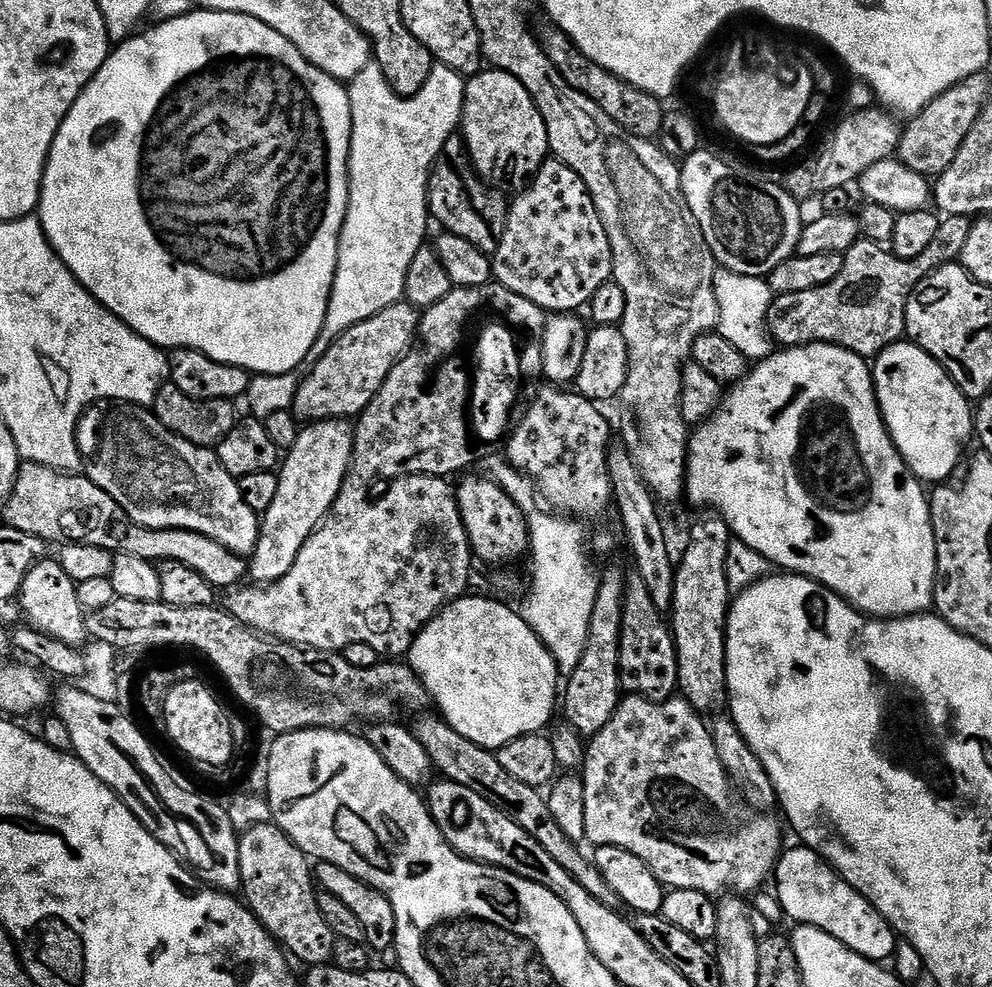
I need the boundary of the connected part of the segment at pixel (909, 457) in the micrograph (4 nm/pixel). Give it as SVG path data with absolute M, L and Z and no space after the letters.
M897 342L884 349L871 365L872 383L876 385L876 402L880 405L880 417L892 436L901 458L921 482L936 486L960 464L964 447L974 436L974 408L964 397L962 390L950 378L935 358L926 350L911 342Z

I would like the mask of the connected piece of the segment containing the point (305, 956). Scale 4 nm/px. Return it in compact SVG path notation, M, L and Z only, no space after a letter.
M264 823L245 827L239 837L238 862L243 899L273 940L289 953L292 951L304 966L329 963L338 938L330 930L326 918L322 918L322 910L316 901L318 888L314 883L313 865L303 850L275 823Z

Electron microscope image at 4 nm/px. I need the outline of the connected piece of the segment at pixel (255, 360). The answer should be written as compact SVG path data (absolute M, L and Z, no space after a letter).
M193 10L193 11L192 11L192 12L191 12L191 13L190 13L190 14L186 14L186 15L185 15L185 16L183 16L183 17L182 17L182 18L174 18L174 19L173 19L173 20L171 20L171 21L170 21L170 22L166 22L166 23L165 23L165 24L156 24L156 25L155 25L155 26L152 26L152 29L150 29L150 30L149 30L149 32L144 32L144 33L143 33L143 32L144 32L144 31L141 31L141 32L140 32L140 33L139 33L139 34L133 34L133 35L131 35L131 36L129 36L129 37L128 37L128 39L127 39L127 40L125 40L125 41L123 41L123 42L120 42L120 43L117 43L117 44L116 44L116 45L115 45L115 47L113 47L113 48L112 48L112 49L111 49L111 51L109 51L109 54L108 54L108 57L107 57L107 58L106 58L106 62L105 62L105 63L104 63L104 64L103 64L103 65L102 65L102 67L100 67L100 69L99 69L99 70L98 70L98 71L97 71L97 72L96 72L96 73L95 73L95 74L94 74L94 78L93 78L93 79L92 79L92 80L91 80L91 82L89 82L89 84L88 84L88 85L86 85L86 87L85 87L85 88L84 88L84 89L82 89L82 91L81 91L81 92L80 92L80 96L79 96L79 97L78 97L78 99L77 99L77 100L75 100L75 102L74 102L74 103L73 103L73 104L72 104L72 108L71 108L71 110L70 110L70 111L68 111L68 113L67 113L67 114L66 114L66 115L64 115L64 121L63 121L63 122L61 122L61 124L60 124L60 128L59 128L59 130L58 130L58 131L56 131L56 137L55 137L55 138L54 138L54 140L53 140L53 142L52 142L52 149L51 149L51 150L50 150L50 151L48 151L48 161L47 161L47 163L46 163L46 164L45 164L45 166L44 166L44 174L43 174L43 177L42 177L42 179L41 179L41 181L40 181L40 198L39 198L39 201L38 201L38 219L39 219L39 222L40 222L40 226L41 226L41 228L42 228L42 230L43 230L43 231L44 231L44 237L45 237L45 238L46 238L46 239L47 239L47 240L48 240L48 242L49 242L49 244L51 244L51 246L52 246L52 248L53 248L53 249L54 249L54 250L55 250L55 252L56 252L56 254L57 254L57 256L59 256L59 258L60 258L60 260L61 260L61 262L62 262L62 263L63 263L63 264L64 264L64 265L66 265L66 266L67 266L67 267L68 267L68 268L69 268L69 270L70 270L70 271L71 271L71 272L72 272L72 273L73 273L73 274L74 274L74 278L75 278L75 279L76 279L76 281L78 281L78 282L79 282L79 283L80 283L80 285L82 285L82 287L83 287L83 288L85 288L85 290L87 290L87 292L88 292L88 293L89 293L89 294L90 294L90 295L91 295L91 296L93 296L93 297L94 297L94 298L95 298L95 300L97 300L97 302L99 302L99 304L100 304L100 305L102 305L102 307L103 307L103 308L105 308L105 309L106 309L106 310L110 310L110 311L111 311L111 312L112 312L112 313L114 313L114 315L116 315L116 317L118 317L118 319L119 319L119 320L120 320L120 321L122 321L122 323L123 323L123 324L125 324L125 325L126 325L126 326L130 326L130 327L131 327L131 328L132 328L132 329L134 329L134 331L136 331L136 333L137 333L137 334L139 334L139 335L140 335L140 336L141 336L141 337L142 337L142 338L146 338L146 339L147 339L147 340L149 340L149 341L150 341L150 343L151 343L151 344L155 344L155 345L156 345L156 347L157 347L157 348L163 348L163 349L165 349L165 350L175 350L175 349L177 349L177 348L192 348L192 349L193 349L193 350L195 350L195 352L201 352L201 353L202 353L202 354L206 354L206 355L207 355L207 356L209 356L209 357L210 357L210 358L214 358L214 359L215 359L215 360L217 360L217 361L218 361L218 362L222 362L222 363L223 363L223 364L229 364L229 365L230 365L230 366L238 366L238 367L239 367L239 368L245 368L245 369L246 369L246 370L247 370L247 371L248 371L248 373L249 373L249 374L259 374L259 375L262 375L262 376L273 376L273 375L274 375L274 374L286 374L286 373L287 373L287 372L296 372L296 371L297 371L297 369L299 369L299 367L298 367L298 366L299 366L299 364L300 364L300 363L301 363L301 364L302 364L302 365L303 365L303 364L304 364L304 363L305 363L305 361L307 361L307 359L308 359L308 355L309 355L309 354L310 354L310 350L311 350L311 349L312 349L312 347L313 347L313 346L314 346L314 342L315 342L315 341L316 341L316 339L317 339L317 338L318 338L318 334L319 334L319 333L320 333L320 332L321 332L321 331L322 331L322 330L323 330L323 329L324 329L324 318L325 318L325 316L326 316L326 310L327 310L327 309L328 309L328 300L329 300L329 298L330 298L330 297L331 297L331 296L332 296L332 283L333 283L333 282L334 282L334 278L335 278L335 277L336 277L336 247L337 247L337 245L338 245L338 244L339 244L339 240L340 240L340 227L341 227L341 225L342 225L342 224L343 224L343 220L344 220L344 214L345 214L345 210L346 210L346 209L347 209L347 208L348 208L348 143L349 143L349 141L351 141L351 140L352 140L352 107L351 107L351 106L350 106L350 102L349 102L349 101L348 101L348 90L347 90L347 87L345 87L345 85L344 85L344 84L343 84L343 83L341 83L341 81L339 81L339 80L336 80L336 79L334 79L334 77L332 77L332 76L331 76L331 75L330 75L330 74L326 74L326 73L325 73L325 72L324 72L324 71L322 71L322 70L321 70L321 69L320 69L320 68L319 68L319 67L318 67L318 66L314 66L314 65L313 65L313 64L311 64L311 62L310 62L310 61L309 61L309 60L308 60L308 59L306 59L306 57L305 57L305 56L304 56L304 55L303 55L303 54L302 54L302 53L301 53L301 52L299 52L299 51L298 51L298 49L296 49L296 48L295 48L295 46L294 46L294 45L293 45L293 44L292 44L292 43L290 43L290 41L288 41L288 40L287 40L287 39L286 39L286 38L282 38L282 34L278 34L278 30L274 30L274 29L273 29L273 28L271 28L271 27L270 27L270 26L266 26L266 22L258 22L258 18L250 18L250 17L249 17L249 16L247 16L247 15L246 15L246 14L238 14L238 13L237 13L237 12L210 12L210 11L207 11L207 10Z

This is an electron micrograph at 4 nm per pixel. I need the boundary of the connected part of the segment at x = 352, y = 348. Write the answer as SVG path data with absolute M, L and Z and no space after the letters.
M394 302L386 310L358 322L346 330L322 354L317 364L311 365L312 373L301 379L300 389L296 395L294 415L300 422L319 422L322 420L343 420L359 417L367 404L378 394L386 378L401 363L400 355L412 344L416 336L416 327L420 324L421 313L407 302Z

